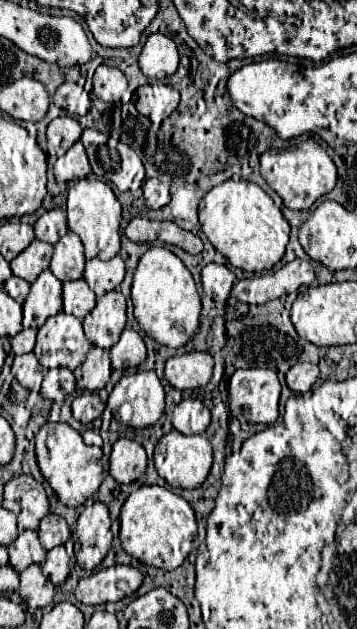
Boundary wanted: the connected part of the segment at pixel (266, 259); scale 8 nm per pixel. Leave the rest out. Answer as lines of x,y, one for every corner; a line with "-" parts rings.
225,180
211,188
199,203
199,222
215,250
245,272
271,270
283,258
289,242
289,224
281,210
257,184
247,180

